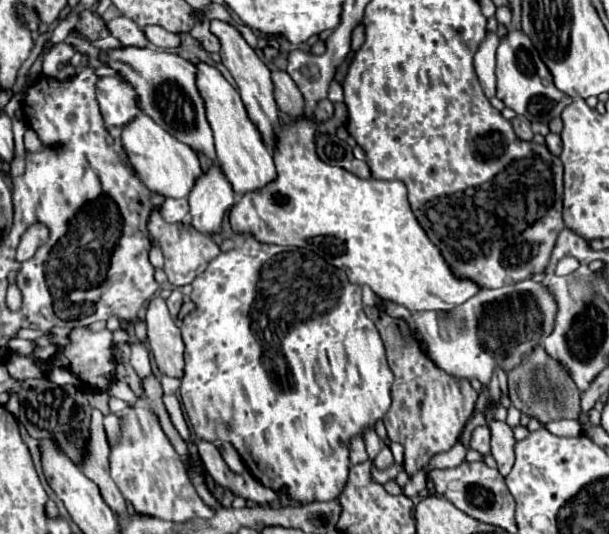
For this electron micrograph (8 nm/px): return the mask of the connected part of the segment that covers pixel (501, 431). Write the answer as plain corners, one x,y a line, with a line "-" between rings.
492,402
492,406
484,412
484,418
486,418
486,426
490,428
490,448
492,448
492,456
496,458
498,462
498,472
502,476
506,476
510,470
512,470
512,464
514,464
514,436
512,436
512,428
506,424
506,422
500,422
494,418
494,412
500,404
498,402

